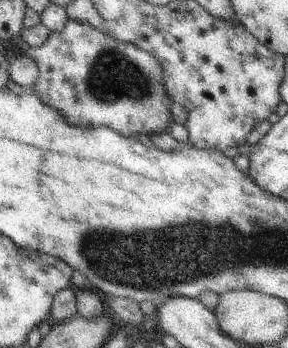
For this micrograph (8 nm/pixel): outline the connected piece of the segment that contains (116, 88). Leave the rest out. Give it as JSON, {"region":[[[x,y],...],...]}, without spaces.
{"region":[[[68,18],[62,32],[51,31],[44,44],[39,47],[28,47],[26,55],[37,63],[37,68],[40,70],[37,83],[31,90],[44,104],[56,108],[56,111],[60,112],[72,126],[78,128],[106,126],[118,134],[133,137],[138,134],[168,133],[170,126],[175,124],[170,114],[173,102],[164,88],[160,62],[142,48],[114,40],[103,28],[94,28],[88,22],[78,22]]]}

